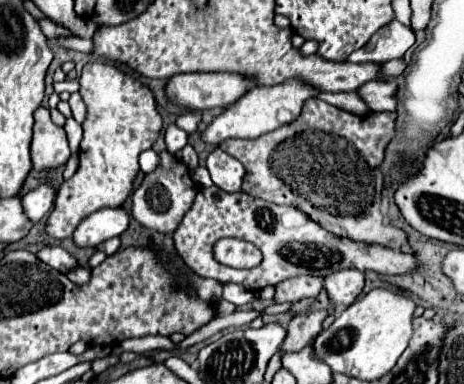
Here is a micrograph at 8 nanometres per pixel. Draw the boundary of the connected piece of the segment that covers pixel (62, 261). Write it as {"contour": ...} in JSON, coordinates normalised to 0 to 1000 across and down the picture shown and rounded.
{"contour":[[[95,643],[82,659],[82,674],[95,680],[99,690],[112,690],[116,701],[125,701],[134,711],[147,711],[147,706],[172,695],[172,685],[155,664],[147,664],[134,643]]]}

